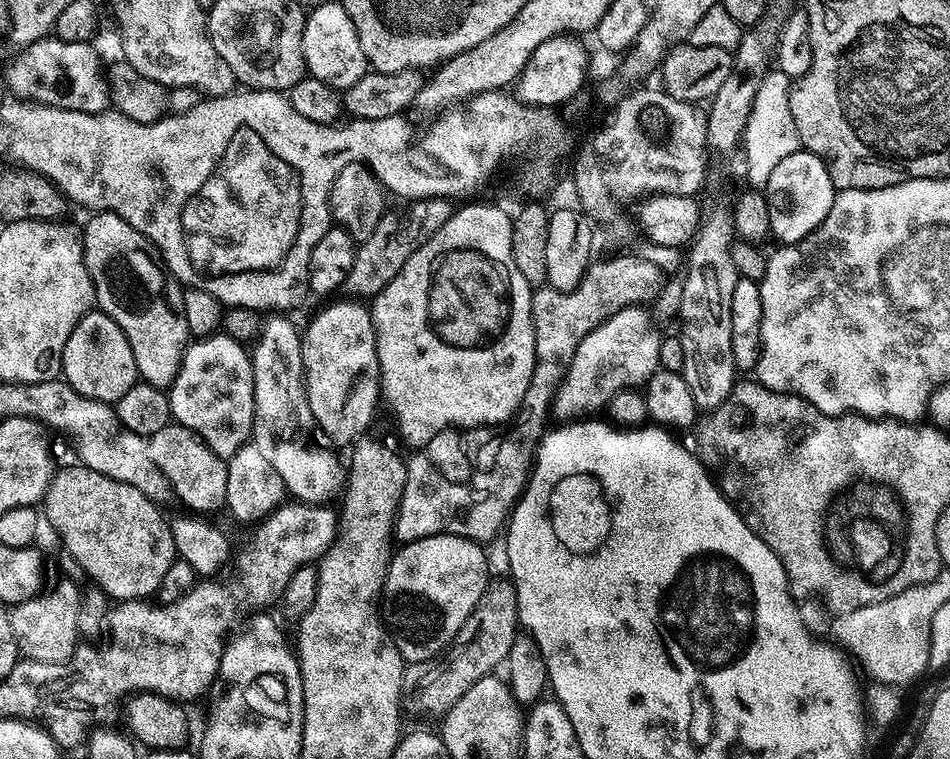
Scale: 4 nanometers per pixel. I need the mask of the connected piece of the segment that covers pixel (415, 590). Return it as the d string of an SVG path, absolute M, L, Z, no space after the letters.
M445 532L421 540L410 540L401 543L399 547L388 561L388 573L384 579L378 611L384 627L400 651L400 657L409 665L420 664L423 660L434 659L451 640L453 643L468 623L472 611L478 606L490 583L488 556L484 553L485 545Z

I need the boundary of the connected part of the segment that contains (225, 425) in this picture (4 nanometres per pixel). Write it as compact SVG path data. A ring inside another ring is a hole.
M213 334L189 343L184 349L174 382L167 389L173 421L186 426L203 440L204 445L226 462L243 444L249 443L254 418L254 374L249 349L241 341L223 334Z

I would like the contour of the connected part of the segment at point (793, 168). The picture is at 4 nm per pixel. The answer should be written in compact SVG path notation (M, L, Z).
M801 150L790 154L790 158L783 158L774 167L762 191L768 203L769 233L773 237L776 235L780 244L796 244L811 234L826 214L830 214L838 189L833 186L824 161L812 152Z

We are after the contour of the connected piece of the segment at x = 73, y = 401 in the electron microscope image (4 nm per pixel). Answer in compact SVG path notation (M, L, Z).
M60 378L30 384L27 392L32 394L34 410L38 412L35 419L44 421L52 416L52 423L58 422L57 431L65 433L76 443L76 448L80 451L79 463L83 467L98 470L98 474L106 474L143 492L149 491L148 484L165 483L162 470L158 470L158 466L154 466L150 458L147 439L133 432L125 432L113 405L78 394Z

